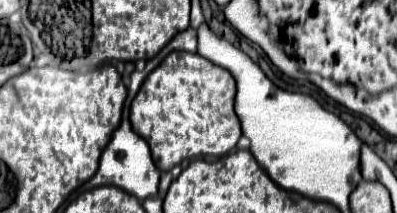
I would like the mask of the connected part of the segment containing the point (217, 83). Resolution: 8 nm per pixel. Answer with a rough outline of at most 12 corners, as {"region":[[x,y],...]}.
{"region":[[170,53],[130,123],[160,171],[242,137],[234,77]]}

